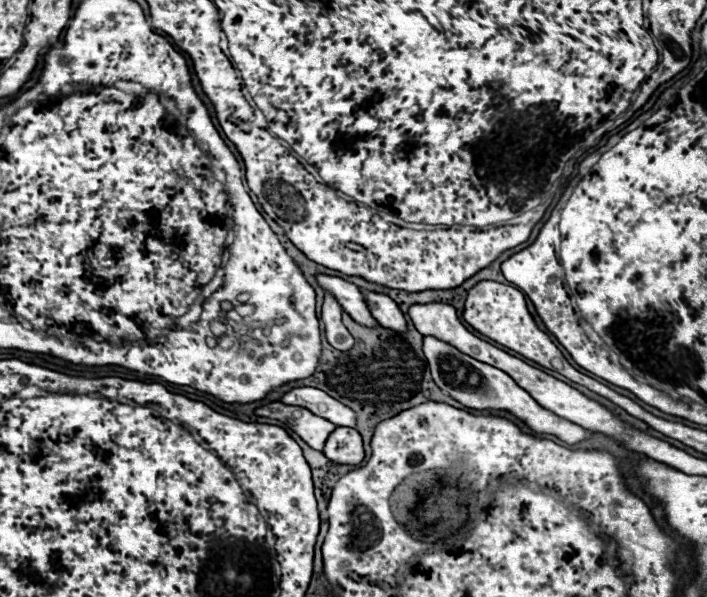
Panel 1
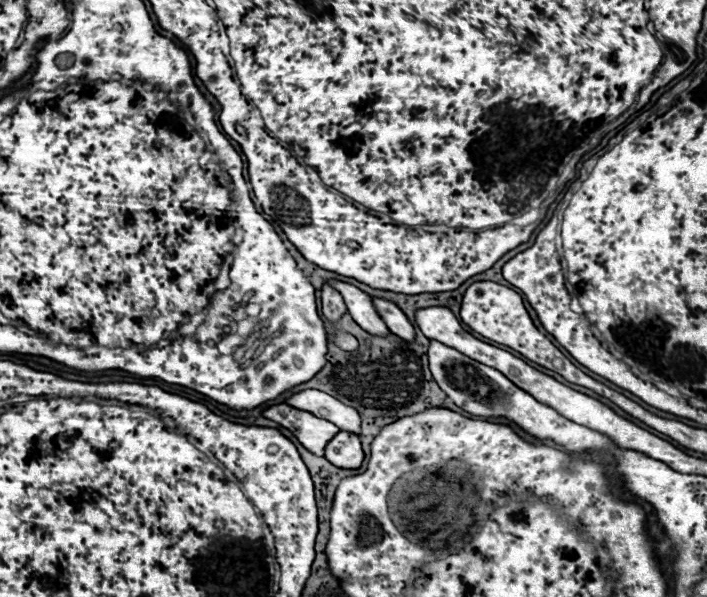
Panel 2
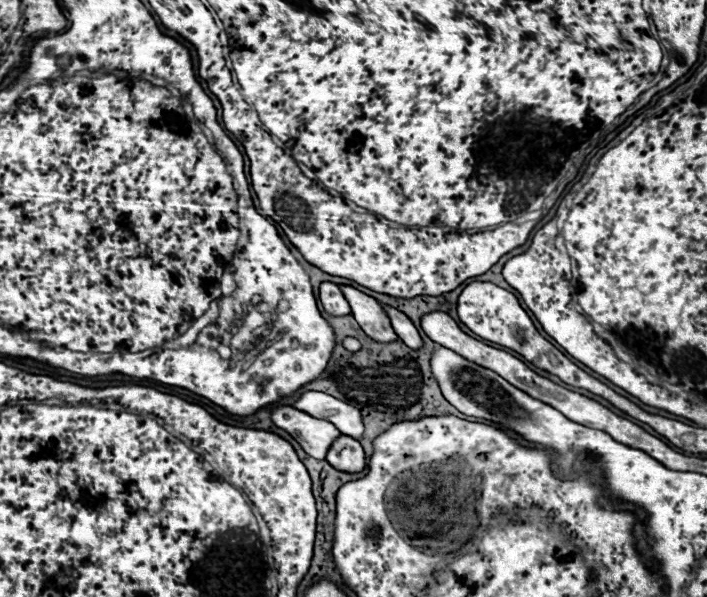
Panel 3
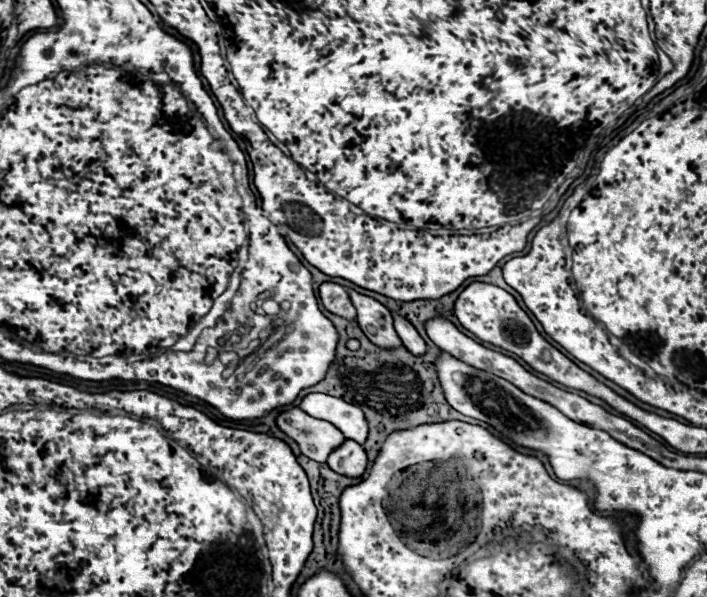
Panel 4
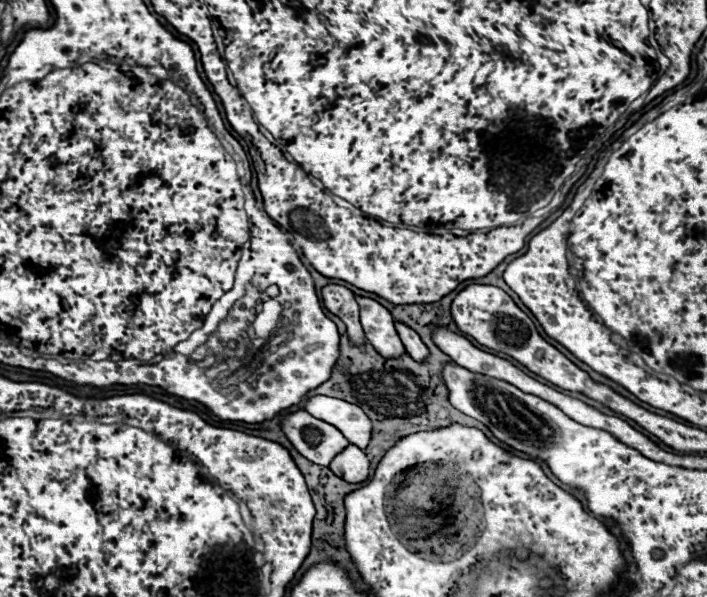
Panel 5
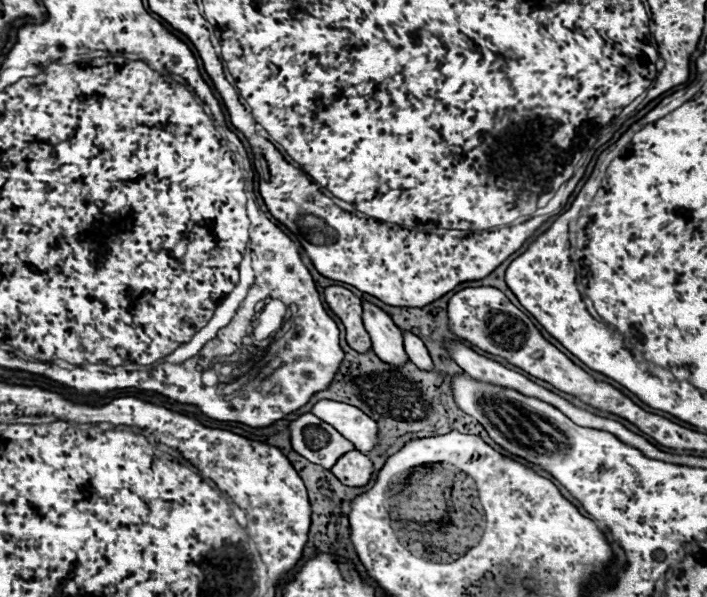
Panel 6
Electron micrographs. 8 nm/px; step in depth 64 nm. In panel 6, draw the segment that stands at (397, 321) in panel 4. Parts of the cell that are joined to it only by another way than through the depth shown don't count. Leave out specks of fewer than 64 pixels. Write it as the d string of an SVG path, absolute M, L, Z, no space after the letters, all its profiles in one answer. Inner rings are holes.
M402 330L402 336L404 336L404 346L406 346L408 358L410 358L418 368L430 370L430 368L432 368L432 360L430 360L428 350L424 348L424 342L422 342L418 336L412 336L412 332L404 332L404 330Z

